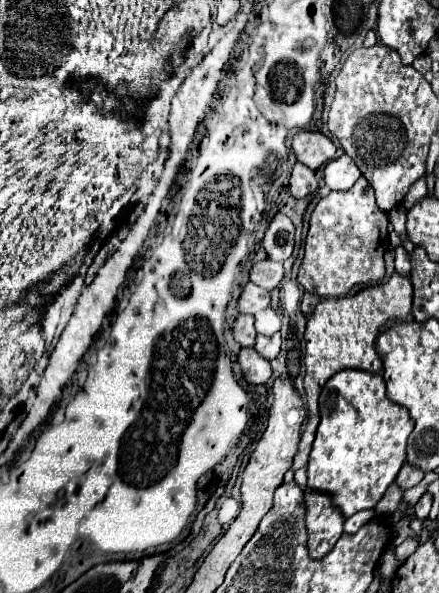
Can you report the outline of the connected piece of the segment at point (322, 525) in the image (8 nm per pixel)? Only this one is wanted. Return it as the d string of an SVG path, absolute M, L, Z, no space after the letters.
M307 491L305 503L307 503L305 519L307 519L307 531L309 531L309 539L307 539L309 557L321 559L323 555L327 555L327 551L317 551L317 547L321 543L327 543L327 547L333 549L337 539L343 535L345 517L325 493Z

